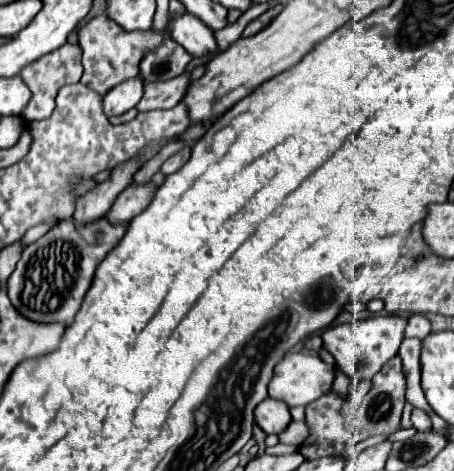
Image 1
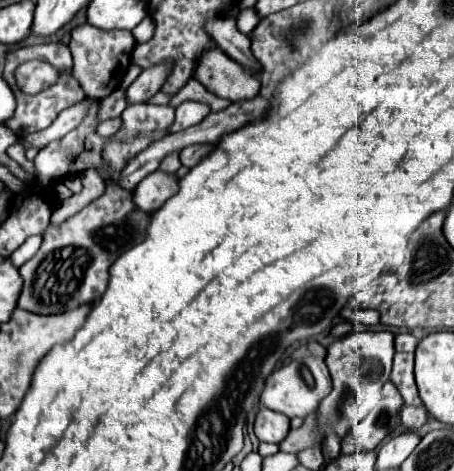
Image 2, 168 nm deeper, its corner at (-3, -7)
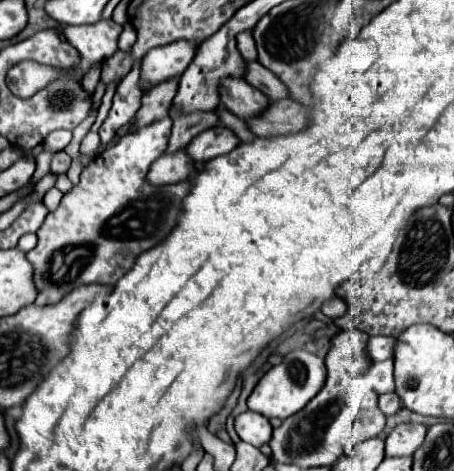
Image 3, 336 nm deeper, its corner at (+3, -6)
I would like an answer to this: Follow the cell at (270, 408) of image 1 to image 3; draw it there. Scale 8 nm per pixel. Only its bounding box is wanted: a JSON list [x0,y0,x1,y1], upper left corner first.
[235,410,273,448]

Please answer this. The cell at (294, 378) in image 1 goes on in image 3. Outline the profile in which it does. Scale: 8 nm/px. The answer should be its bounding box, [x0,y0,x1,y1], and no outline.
[247,350,325,418]

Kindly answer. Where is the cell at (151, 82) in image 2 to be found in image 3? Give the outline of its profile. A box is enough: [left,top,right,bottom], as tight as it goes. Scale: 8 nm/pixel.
[141,40,197,82]

